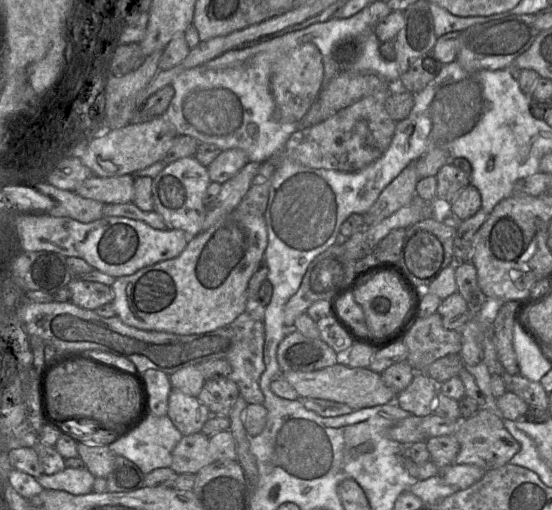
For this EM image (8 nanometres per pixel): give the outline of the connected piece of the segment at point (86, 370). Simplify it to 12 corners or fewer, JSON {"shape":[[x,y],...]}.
{"shape":[[85,360],[46,380],[52,417],[89,416],[114,435],[144,399],[134,378]]}

